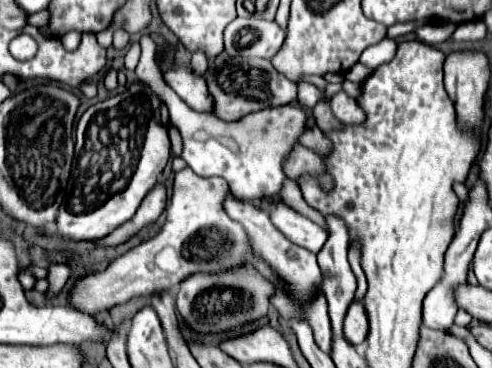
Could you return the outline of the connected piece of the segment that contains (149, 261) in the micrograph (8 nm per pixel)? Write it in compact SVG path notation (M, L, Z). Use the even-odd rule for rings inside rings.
M185 168L181 172L175 174L175 182L173 182L173 194L171 194L171 200L169 200L169 206L167 206L167 222L165 222L165 228L151 240L139 244L137 248L129 250L127 254L119 256L105 272L99 272L95 276L87 276L87 278L81 278L73 284L71 288L71 302L77 310L81 312L87 312L91 316L97 316L101 310L111 310L115 304L123 304L123 302L129 302L133 296L147 296L147 294L155 294L155 292L161 292L161 290L169 290L177 284L181 284L187 276L193 276L193 274L215 274L215 272L223 272L223 270L229 270L229 268L239 268L239 266L245 266L245 264L251 264L261 276L265 276L273 286L275 286L275 294L269 298L271 306L275 310L279 310L279 314L285 318L285 320L303 320L311 326L313 330L313 336L315 336L315 342L317 346L323 350L323 352L331 352L331 322L329 322L329 314L327 314L327 300L323 296L321 290L317 290L313 294L313 298L305 304L299 304L297 300L291 298L291 292L287 288L287 284L283 284L283 280L271 270L271 266L267 266L259 254L255 254L249 238L247 238L247 232L245 228L231 220L227 216L227 212L223 210L223 198L227 194L227 182L223 178L201 178L197 176L193 170Z

